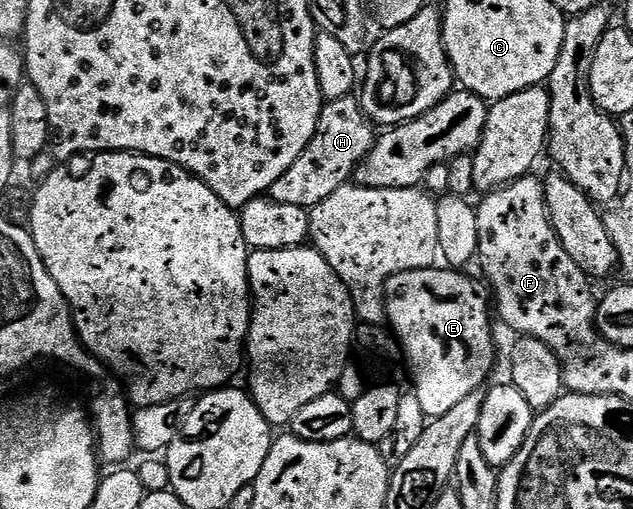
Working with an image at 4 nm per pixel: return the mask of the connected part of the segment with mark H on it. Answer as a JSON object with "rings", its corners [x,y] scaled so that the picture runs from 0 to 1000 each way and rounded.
{"rings":[[[562,187],[521,196],[509,210],[504,240],[485,295],[466,310],[460,334],[425,367],[423,391],[453,397],[453,405],[472,405],[490,413],[510,397],[543,361],[559,352],[564,330],[580,310],[592,281],[592,246],[577,224]]]}

